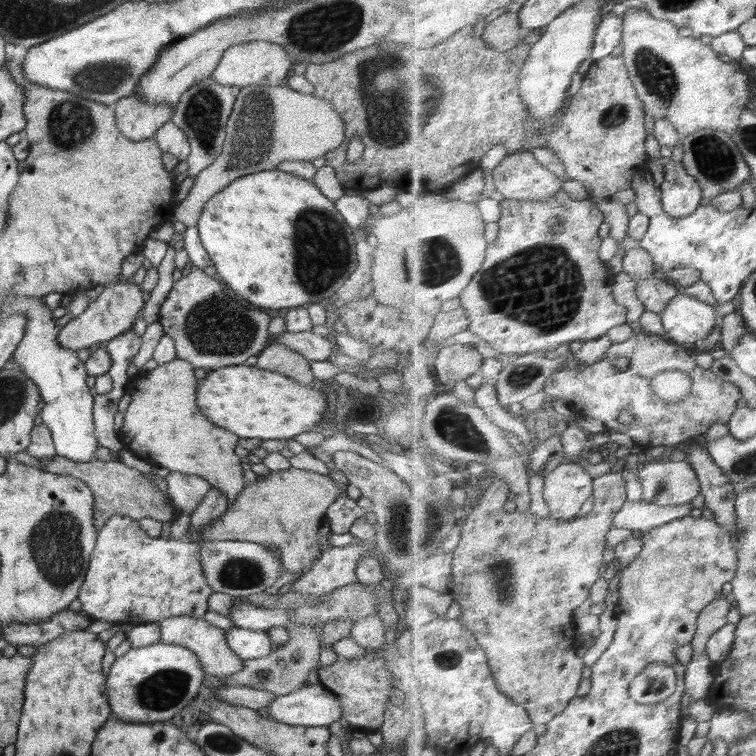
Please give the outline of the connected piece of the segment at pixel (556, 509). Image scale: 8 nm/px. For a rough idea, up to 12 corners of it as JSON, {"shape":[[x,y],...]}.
{"shape":[[579,463],[545,476],[551,517],[576,520],[595,494],[595,476]]}

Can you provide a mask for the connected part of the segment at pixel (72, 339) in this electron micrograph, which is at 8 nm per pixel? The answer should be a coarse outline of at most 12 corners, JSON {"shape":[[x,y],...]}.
{"shape":[[105,288],[59,329],[66,350],[88,349],[132,329],[146,292]]}

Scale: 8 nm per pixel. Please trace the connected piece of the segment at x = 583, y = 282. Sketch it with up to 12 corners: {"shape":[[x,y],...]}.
{"shape":[[561,190],[504,198],[459,297],[501,354],[628,322],[606,219]]}

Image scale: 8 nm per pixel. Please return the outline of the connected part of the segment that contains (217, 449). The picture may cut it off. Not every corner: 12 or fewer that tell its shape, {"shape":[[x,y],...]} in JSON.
{"shape":[[175,359],[134,378],[118,433],[127,450],[195,474],[229,507],[246,485],[239,436],[196,402]]}

